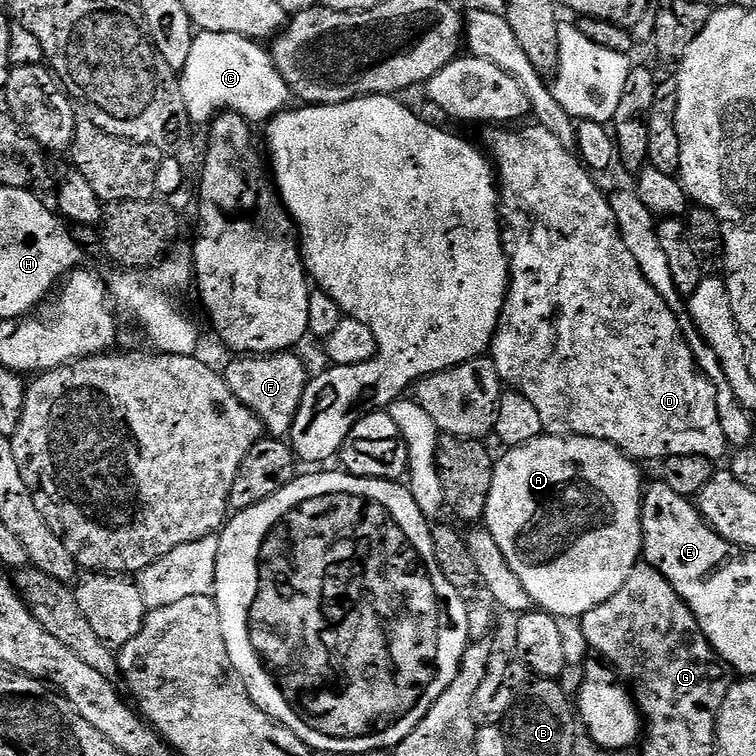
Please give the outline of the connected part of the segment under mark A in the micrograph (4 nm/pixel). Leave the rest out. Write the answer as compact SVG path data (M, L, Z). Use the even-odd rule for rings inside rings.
M547 434L534 438L517 448L509 448L503 453L505 456L495 461L496 469L494 478L490 486L490 498L484 511L483 523L488 529L488 533L498 542L498 550L510 562L510 570L518 574L518 582L526 586L526 594L530 594L533 605L537 609L550 613L557 618L564 616L573 616L579 618L584 616L594 606L602 606L606 598L614 598L618 590L622 590L622 582L630 578L630 570L641 563L642 549L644 546L644 535L642 534L642 505L644 505L644 490L646 480L640 477L641 465L633 460L631 456L626 455L621 448L605 440L595 440L589 436L549 436Z

